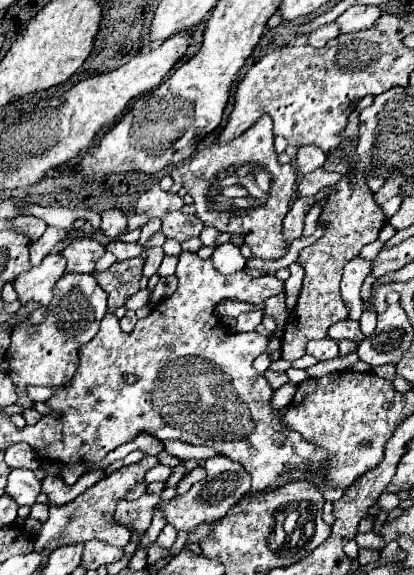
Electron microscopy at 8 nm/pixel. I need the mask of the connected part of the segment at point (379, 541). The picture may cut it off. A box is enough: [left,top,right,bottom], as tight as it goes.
[355,531,385,551]

